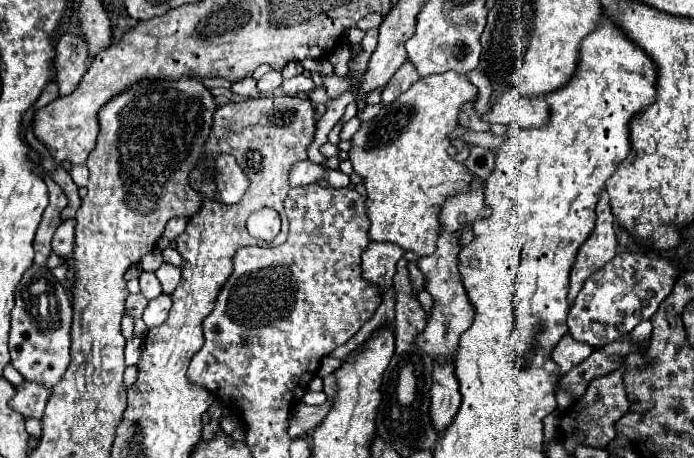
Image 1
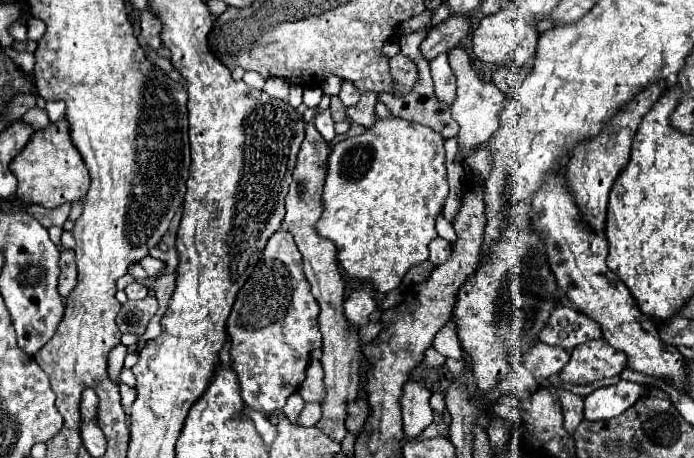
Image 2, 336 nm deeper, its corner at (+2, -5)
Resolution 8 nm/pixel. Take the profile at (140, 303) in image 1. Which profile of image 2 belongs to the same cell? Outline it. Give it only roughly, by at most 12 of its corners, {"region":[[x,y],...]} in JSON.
{"region":[[153,296],[127,300],[117,316],[123,334],[143,336],[157,312]]}

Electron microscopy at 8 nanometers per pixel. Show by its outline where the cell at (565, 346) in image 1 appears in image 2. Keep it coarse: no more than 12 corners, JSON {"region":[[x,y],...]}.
{"region":[[539,342],[523,356],[535,378],[559,374],[571,356]]}

